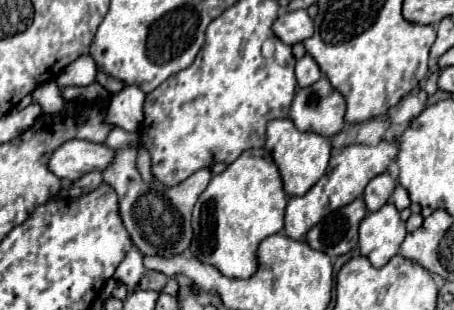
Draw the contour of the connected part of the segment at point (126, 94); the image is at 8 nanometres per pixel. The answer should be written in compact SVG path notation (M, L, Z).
M126 86L118 94L114 94L112 104L104 114L104 122L110 126L120 126L126 132L136 132L140 126L144 104L144 92L136 86Z

